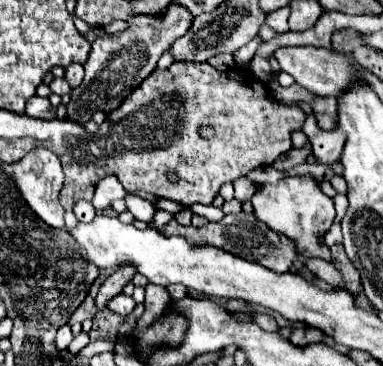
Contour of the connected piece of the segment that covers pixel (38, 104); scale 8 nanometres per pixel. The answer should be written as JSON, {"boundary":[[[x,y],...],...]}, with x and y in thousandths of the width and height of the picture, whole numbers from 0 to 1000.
{"boundary":[[[89,260],[68,276],[68,314],[110,320],[110,325],[141,325],[146,320],[146,292],[136,292],[125,270]]]}

